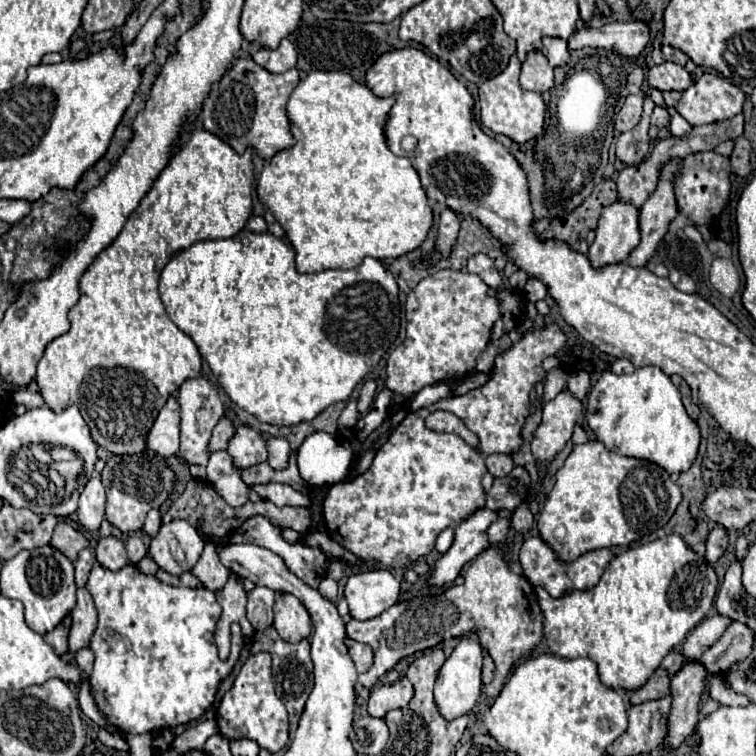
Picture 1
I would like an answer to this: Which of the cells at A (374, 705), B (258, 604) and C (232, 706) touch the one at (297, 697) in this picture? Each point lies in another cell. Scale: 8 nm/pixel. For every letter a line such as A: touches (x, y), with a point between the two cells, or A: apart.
A: apart
B: touches (263, 628)
C: touches (273, 680)

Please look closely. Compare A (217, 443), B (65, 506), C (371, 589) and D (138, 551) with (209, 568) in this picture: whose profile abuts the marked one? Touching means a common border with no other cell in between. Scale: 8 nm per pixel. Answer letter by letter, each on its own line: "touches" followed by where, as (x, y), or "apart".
A: apart
B: apart
C: apart
D: apart

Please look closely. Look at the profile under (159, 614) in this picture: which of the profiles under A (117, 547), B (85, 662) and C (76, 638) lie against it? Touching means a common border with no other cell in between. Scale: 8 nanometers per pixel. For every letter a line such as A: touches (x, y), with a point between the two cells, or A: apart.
A: touches (110, 569)
B: touches (93, 660)
C: touches (96, 614)

